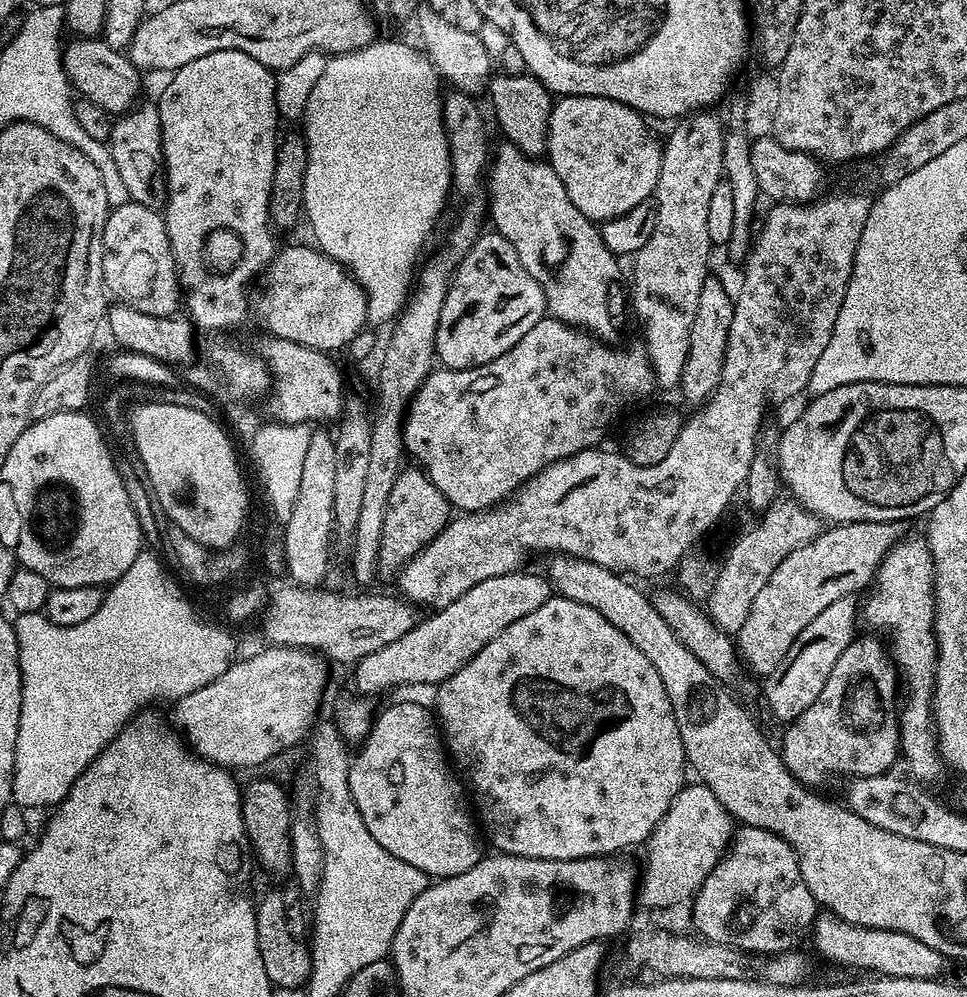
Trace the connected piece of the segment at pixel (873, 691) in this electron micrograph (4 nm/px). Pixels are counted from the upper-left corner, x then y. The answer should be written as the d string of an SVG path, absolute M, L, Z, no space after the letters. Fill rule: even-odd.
M867 635L853 639L852 644L842 650L838 662L834 662L834 670L830 670L830 678L826 678L826 686L822 686L822 694L814 698L814 706L810 706L810 710L806 710L785 727L788 729L784 732L784 748L782 747L784 764L792 776L803 784L820 786L816 784L822 783L828 772L845 772L845 777L848 778L883 776L900 756L900 717L898 696L897 700L895 696L898 680L894 675L894 661L879 635Z

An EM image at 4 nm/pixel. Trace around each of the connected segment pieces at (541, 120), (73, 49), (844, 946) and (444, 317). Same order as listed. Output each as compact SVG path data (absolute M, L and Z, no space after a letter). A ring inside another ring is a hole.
M531 74L511 76L493 75L488 82L487 95L492 95L492 108L496 111L496 120L504 131L503 139L518 146L522 154L543 157L548 150L548 127L554 103L553 93L548 91L541 80Z
M72 38L69 44L67 41L62 55L64 57L64 75L68 77L71 87L77 93L80 91L79 95L81 97L87 98L87 100L94 102L98 106L102 106L104 112L109 114L123 114L141 99L141 69L136 68L132 59L123 51L110 47L102 38Z
M824 910L816 917L810 933L810 944L817 948L828 960L836 964L845 964L848 968L868 968L869 973L894 978L930 978L943 977L946 958L934 946L910 938L898 930L878 930L866 926L854 926L834 913Z
M494 230L485 231L462 258L449 286L445 305L442 306L441 320L438 322L435 359L446 368L473 368L489 364L494 362L494 358L506 354L506 350L513 348L538 321L544 319L545 315L542 286L534 282L526 266L518 262L514 246L510 246L510 242L506 242L506 238L502 238Z

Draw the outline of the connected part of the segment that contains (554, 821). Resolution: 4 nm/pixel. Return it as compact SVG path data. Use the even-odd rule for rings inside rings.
M550 598L542 606L538 606L534 614L526 614L526 618L518 618L518 622L510 622L510 626L502 630L502 634L486 642L486 646L482 646L482 650L478 650L478 654L470 658L468 664L461 666L448 680L443 680L437 690L434 712L438 717L443 743L451 753L451 763L458 769L459 775L470 789L471 803L478 813L483 831L488 831L488 836L496 847L493 849L505 856L543 860L581 860L620 854L623 853L620 852L623 848L632 848L635 844L643 845L666 814L666 810L670 810L674 798L686 783L684 777L686 761L682 738L678 734L678 722L674 718L670 698L666 698L666 686L662 686L662 678L658 678L658 670L650 666L646 654L642 654L642 650L638 650L634 642L630 642L630 646L626 648L628 656L616 654L616 666L604 668L602 674L592 674L592 672L584 674L584 672L568 670L566 658L560 654L562 638L558 636L558 620L556 620L558 614L554 614L554 610L562 608L564 603L563 599Z

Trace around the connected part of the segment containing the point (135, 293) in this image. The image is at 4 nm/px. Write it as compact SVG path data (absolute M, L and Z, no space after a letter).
M117 204L111 209L106 218L106 226L102 230L102 274L104 275L104 286L109 293L116 295L115 299L121 304L128 304L134 310L142 310L142 314L154 314L155 316L171 316L177 310L176 307L181 307L182 304L182 285L180 283L180 273L176 270L176 259L172 253L170 246L170 238L166 234L166 226L164 225L163 215L155 207L147 208L141 204Z

